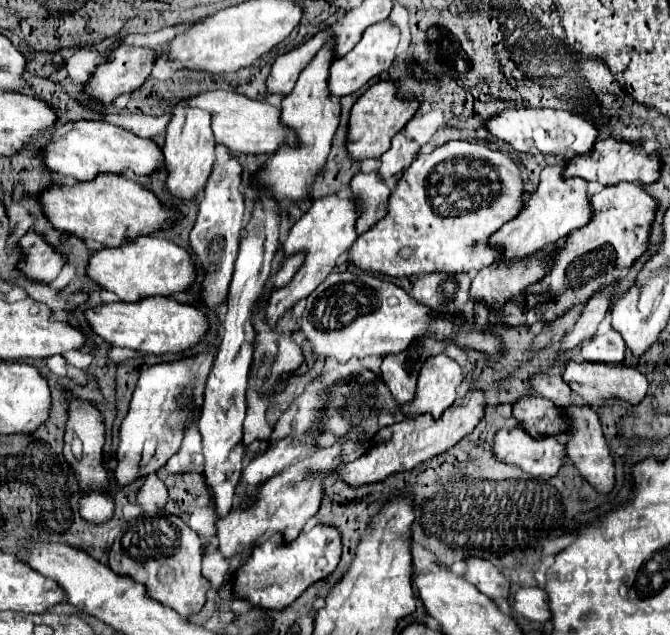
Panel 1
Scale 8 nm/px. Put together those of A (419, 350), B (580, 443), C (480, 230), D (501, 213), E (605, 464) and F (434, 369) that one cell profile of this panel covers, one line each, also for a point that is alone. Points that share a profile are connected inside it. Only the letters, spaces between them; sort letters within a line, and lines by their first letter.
A
B E
C D
F

